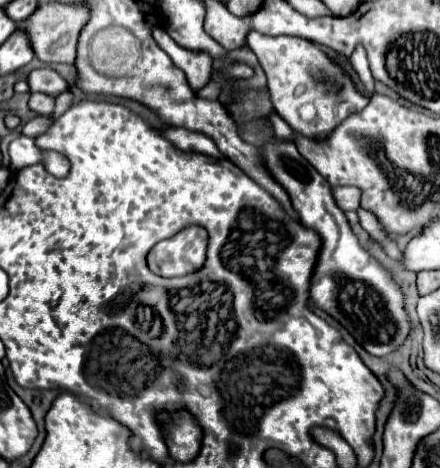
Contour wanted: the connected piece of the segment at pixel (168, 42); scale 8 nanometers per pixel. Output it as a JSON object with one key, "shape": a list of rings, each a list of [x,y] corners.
{"shape":[[[155,27],[153,29],[153,37],[169,53],[169,57],[173,59],[173,63],[185,71],[187,81],[189,81],[189,85],[191,85],[193,91],[201,89],[209,81],[209,77],[211,77],[211,57],[207,53],[191,53],[191,51],[179,47],[165,33],[163,27]]]}

